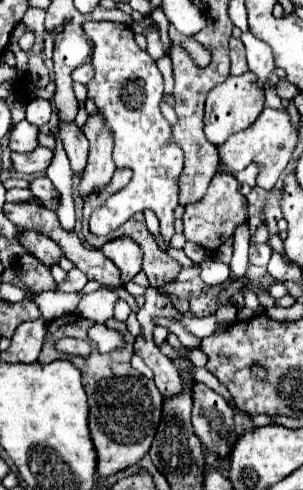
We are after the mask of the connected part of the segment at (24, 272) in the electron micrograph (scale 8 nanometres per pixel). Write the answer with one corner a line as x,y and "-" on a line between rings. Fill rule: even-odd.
30,254
20,256
20,260
16,262
16,272
22,278
22,282
30,286
30,290
34,294
40,294
44,290
54,290
56,288
56,282
54,282
54,278
50,274
50,267
42,264
40,260
36,260

